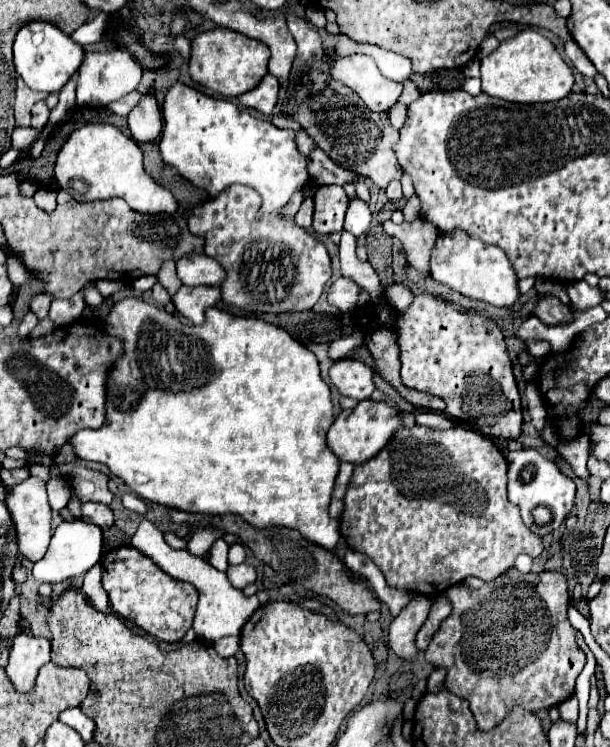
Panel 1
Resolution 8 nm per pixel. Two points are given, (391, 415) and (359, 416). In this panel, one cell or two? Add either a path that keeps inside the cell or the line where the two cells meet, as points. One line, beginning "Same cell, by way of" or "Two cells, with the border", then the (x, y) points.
Same cell, by way of (381, 420), (369, 427)

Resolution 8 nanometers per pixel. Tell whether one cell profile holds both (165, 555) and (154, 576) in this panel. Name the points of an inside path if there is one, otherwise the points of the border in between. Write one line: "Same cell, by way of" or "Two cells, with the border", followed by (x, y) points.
Two cells, with the border (132, 546), (140, 550), (145, 556), (148, 556), (157, 566), (160, 566), (173, 578), (187, 581), (195, 586), (198, 592), (198, 604), (192, 628)

